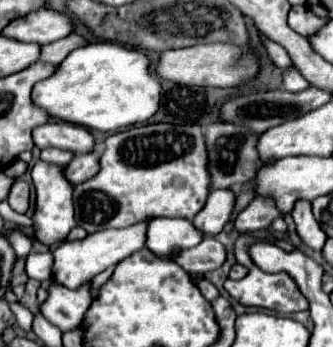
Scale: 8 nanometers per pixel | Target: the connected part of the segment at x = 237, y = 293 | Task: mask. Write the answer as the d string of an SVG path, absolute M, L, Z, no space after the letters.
M242 234L237 241L235 241L235 245L233 245L235 259L237 259L237 263L245 265L245 267L249 269L249 273L247 273L245 279L225 281L225 285L223 285L225 291L227 291L235 301L239 301L239 303L245 305L245 307L263 307L263 309L271 309L271 311L281 313L281 315L291 315L291 313L297 313L297 311L307 311L307 309L309 309L307 299L303 297L303 293L299 291L297 283L295 283L287 273L265 273L265 271L261 271L261 269L251 261L247 244L263 241L263 239L249 234Z

